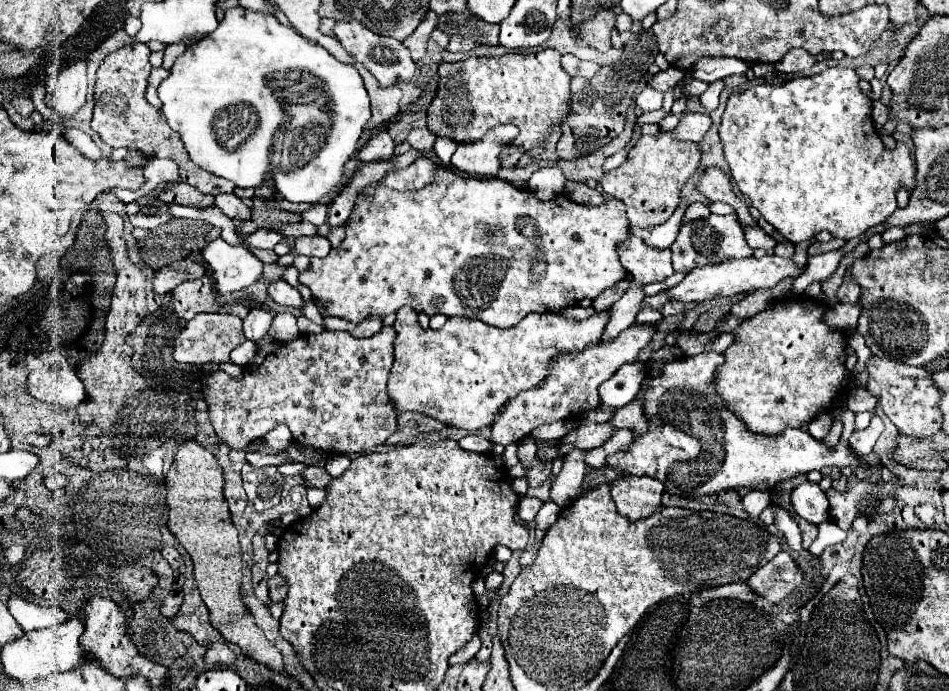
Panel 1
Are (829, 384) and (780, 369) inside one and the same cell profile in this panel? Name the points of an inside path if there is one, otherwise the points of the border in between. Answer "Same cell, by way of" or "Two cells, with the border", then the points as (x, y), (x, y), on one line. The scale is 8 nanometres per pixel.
Same cell, by way of (825, 389)

